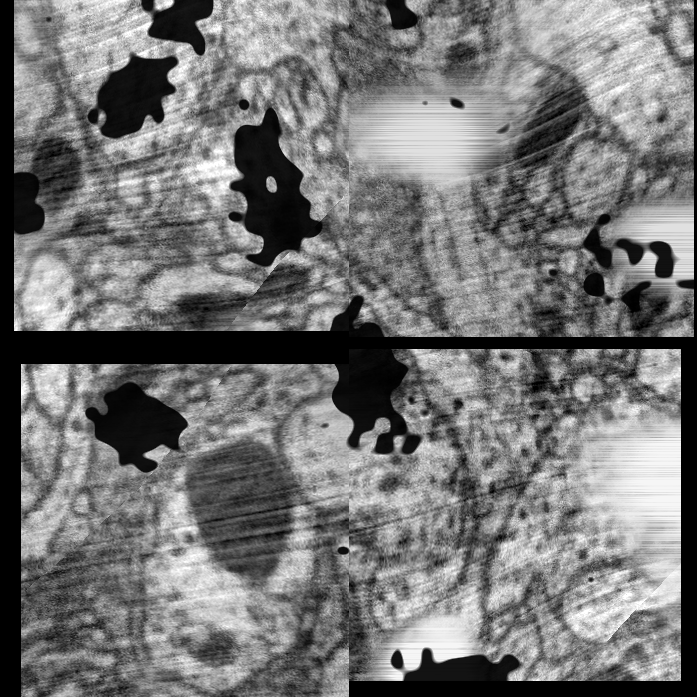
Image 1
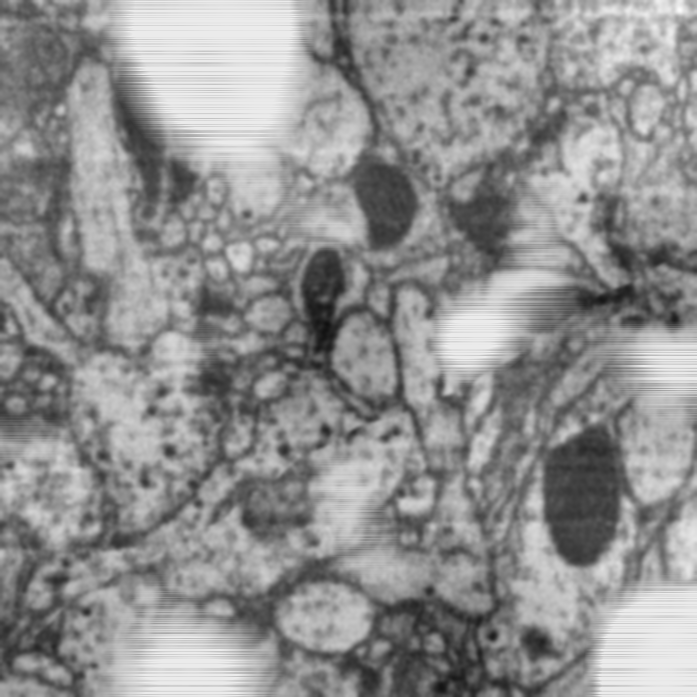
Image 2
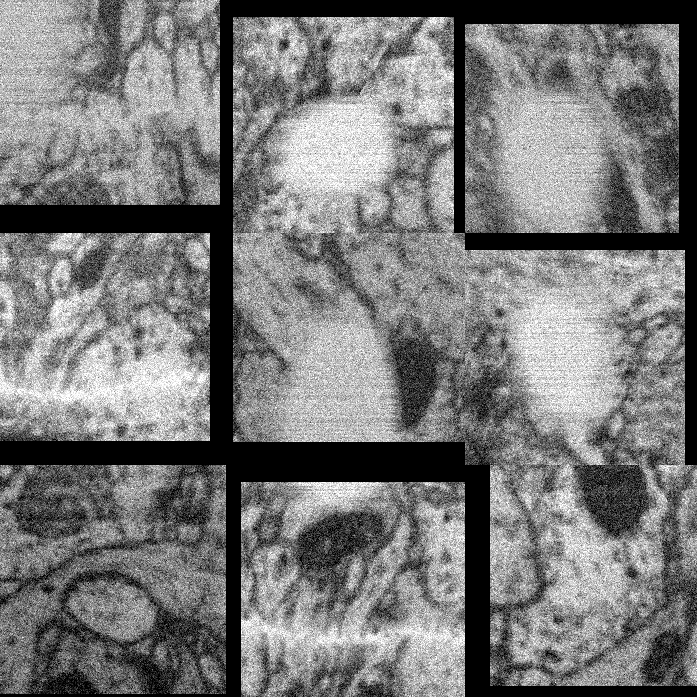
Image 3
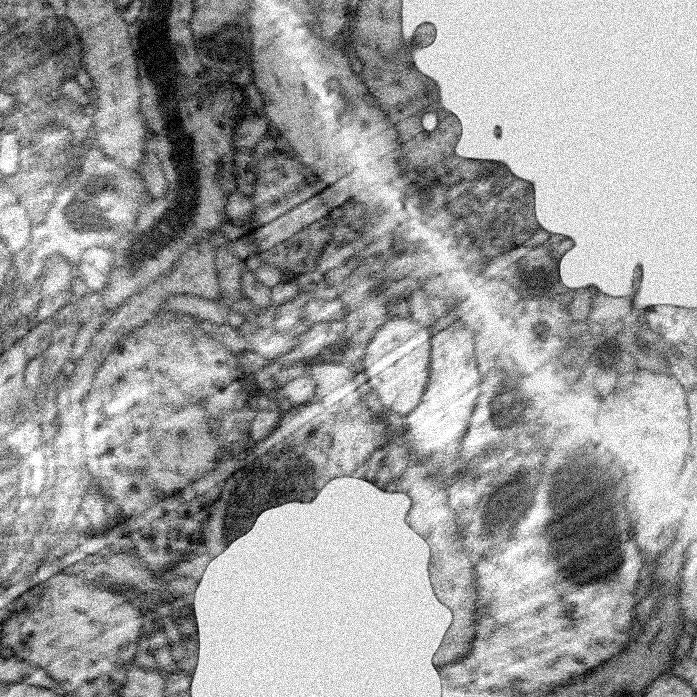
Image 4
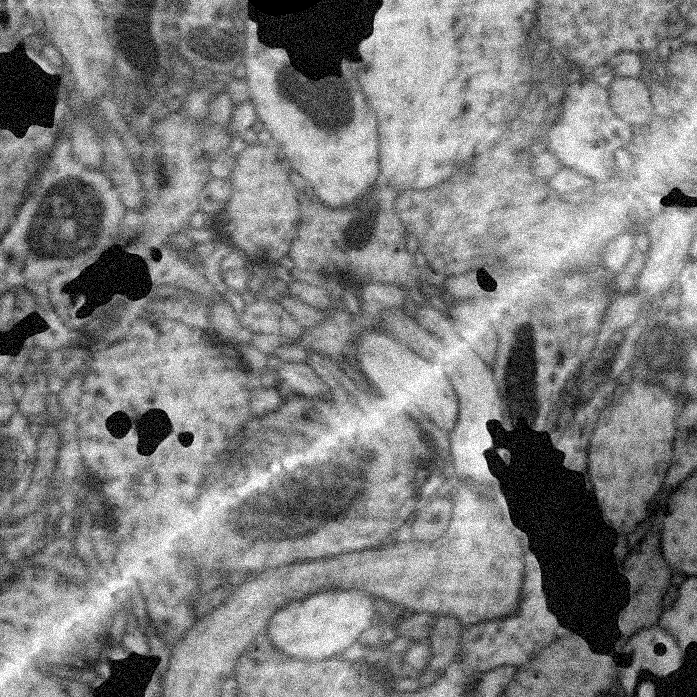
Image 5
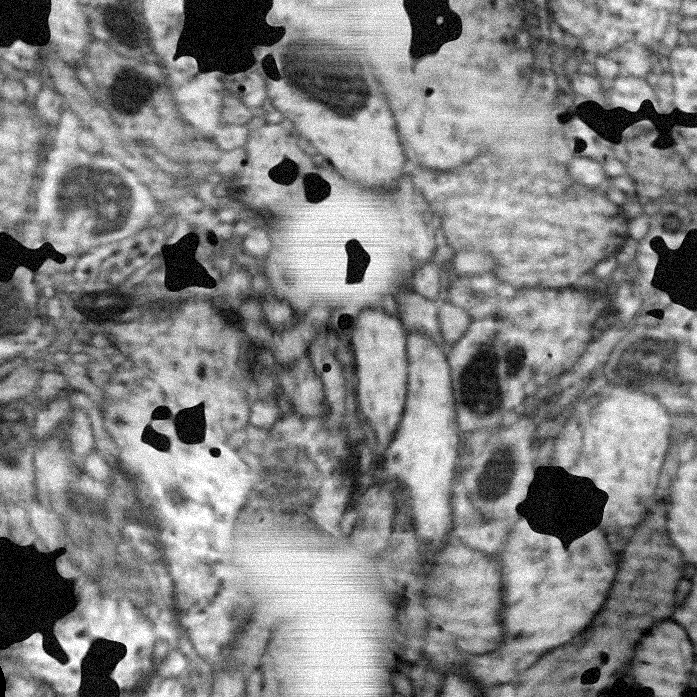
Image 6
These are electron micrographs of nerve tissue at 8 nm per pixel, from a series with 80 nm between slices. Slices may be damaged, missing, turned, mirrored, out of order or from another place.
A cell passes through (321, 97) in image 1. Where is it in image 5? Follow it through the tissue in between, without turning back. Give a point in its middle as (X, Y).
(629, 97)

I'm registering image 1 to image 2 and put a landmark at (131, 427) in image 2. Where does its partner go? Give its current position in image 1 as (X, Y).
(477, 409)

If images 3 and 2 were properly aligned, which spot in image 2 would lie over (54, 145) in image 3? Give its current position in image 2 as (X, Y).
(231, 429)

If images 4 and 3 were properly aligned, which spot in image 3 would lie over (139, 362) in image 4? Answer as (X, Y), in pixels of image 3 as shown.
(109, 367)

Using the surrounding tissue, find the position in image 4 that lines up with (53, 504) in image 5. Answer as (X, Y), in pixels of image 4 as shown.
(66, 511)

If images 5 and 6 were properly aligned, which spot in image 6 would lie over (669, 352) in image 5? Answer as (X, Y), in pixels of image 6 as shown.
(649, 362)

